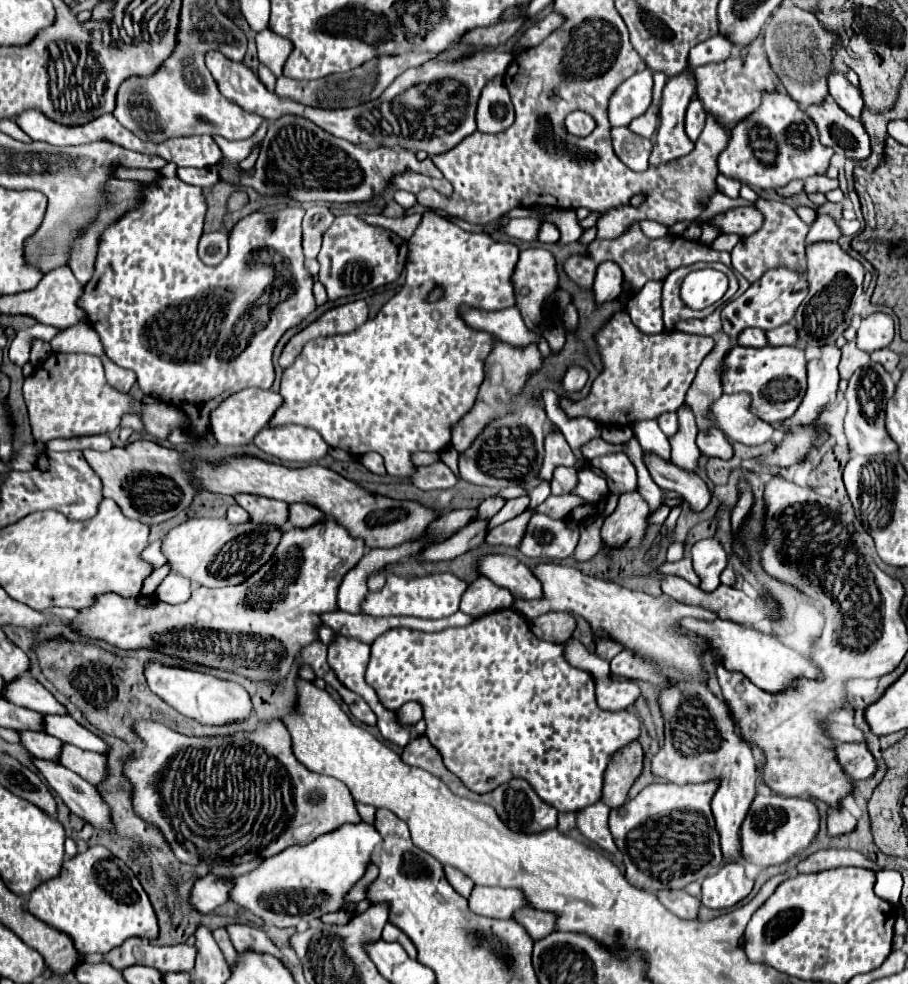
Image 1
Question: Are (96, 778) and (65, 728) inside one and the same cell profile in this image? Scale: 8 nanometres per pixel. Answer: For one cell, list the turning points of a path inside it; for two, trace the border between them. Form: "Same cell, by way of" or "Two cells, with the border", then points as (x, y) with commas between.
Two cells, with the border (63, 743), (70, 743), (71, 745), (80, 747), (81, 749), (96, 751), (97, 753), (101, 753), (101, 755), (105, 755)

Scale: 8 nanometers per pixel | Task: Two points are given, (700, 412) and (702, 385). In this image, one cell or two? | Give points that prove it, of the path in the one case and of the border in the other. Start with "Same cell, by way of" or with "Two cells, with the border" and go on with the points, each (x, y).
Same cell, by way of (704, 399)

